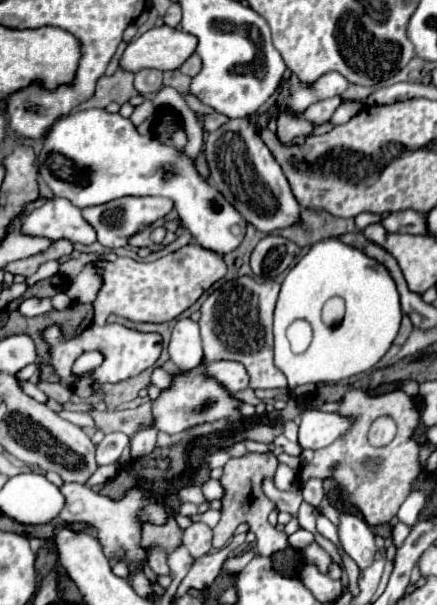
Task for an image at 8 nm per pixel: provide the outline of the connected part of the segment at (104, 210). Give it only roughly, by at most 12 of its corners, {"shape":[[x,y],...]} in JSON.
{"shape":[[120,197],[82,209],[106,249],[164,219],[166,197]]}

